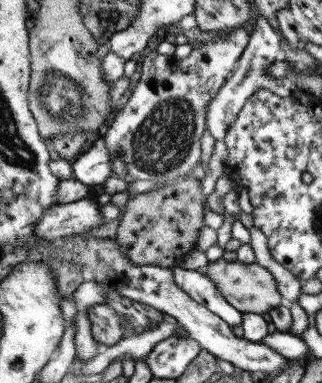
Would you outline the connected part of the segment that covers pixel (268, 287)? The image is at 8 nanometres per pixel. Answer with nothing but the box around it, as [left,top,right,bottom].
[203,258,287,314]

